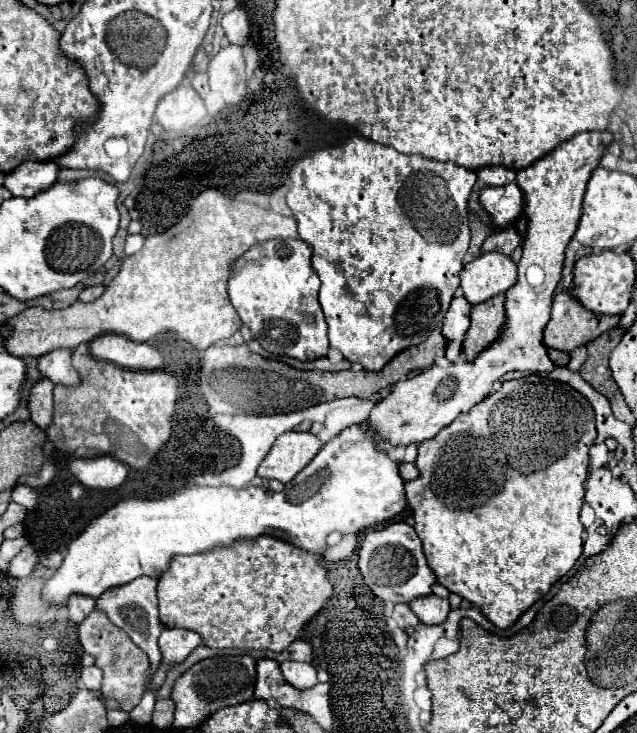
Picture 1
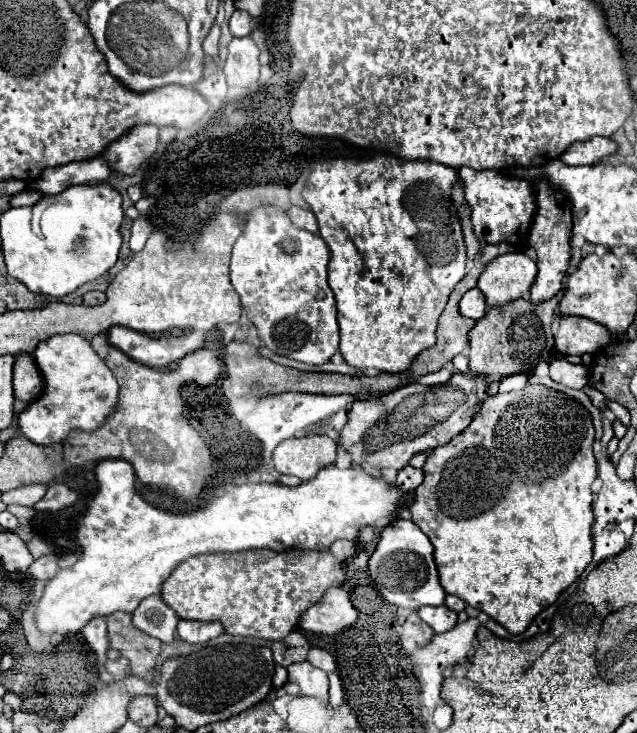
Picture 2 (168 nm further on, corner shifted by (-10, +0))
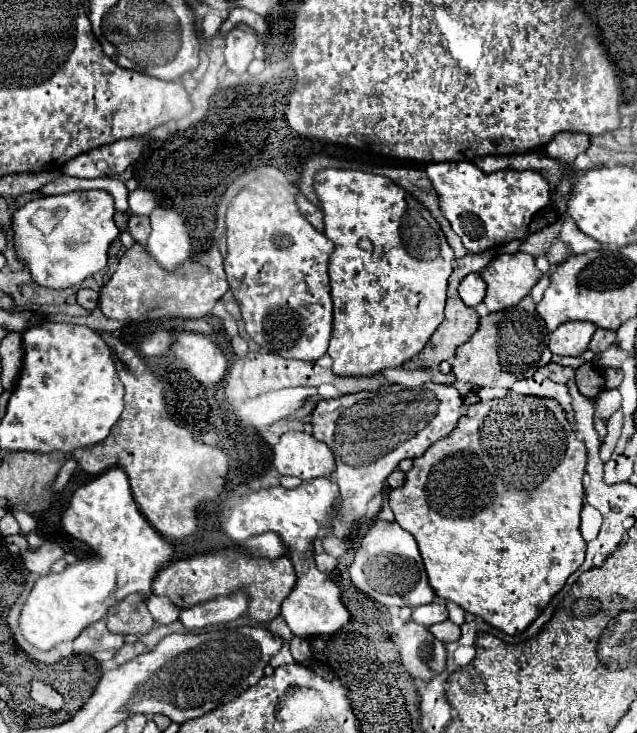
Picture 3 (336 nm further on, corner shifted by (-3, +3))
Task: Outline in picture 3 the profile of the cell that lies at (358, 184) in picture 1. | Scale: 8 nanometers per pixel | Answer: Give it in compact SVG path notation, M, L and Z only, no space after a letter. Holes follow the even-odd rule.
M323 170L315 176L315 194L321 202L323 222L325 222L325 236L335 244L335 252L329 260L329 280L331 280L331 298L333 298L333 336L329 342L329 356L333 358L333 372L339 376L365 376L365 374L377 374L385 368L401 366L403 362L415 358L423 346L427 344L427 338L439 328L443 318L443 306L445 306L445 290L447 290L447 278L453 272L453 250L447 244L447 238L443 236L441 224L433 218L433 214L417 200L413 194L403 190L401 186L395 186L391 178L359 172L359 170Z

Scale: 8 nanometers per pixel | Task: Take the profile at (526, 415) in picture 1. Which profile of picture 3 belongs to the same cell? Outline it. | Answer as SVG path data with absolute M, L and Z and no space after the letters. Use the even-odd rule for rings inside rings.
M509 392L507 396L503 396L503 398L493 398L493 400L489 400L489 402L479 402L479 404L473 404L473 406L467 406L465 408L465 412L463 412L463 416L461 416L461 420L459 420L459 424L457 424L457 428L453 430L453 434L449 434L447 438L443 438L443 440L437 440L423 456L419 456L419 458L415 458L413 460L413 468L407 472L407 480L405 480L405 484L401 486L401 488L395 488L395 490L391 490L389 492L389 506L391 506L391 510L393 510L393 514L395 514L395 522L397 524L401 524L407 532L411 532L413 534L413 538L417 540L417 544L419 544L419 552L421 552L421 556L423 556L423 564L425 564L425 570L427 570L427 576L429 576L429 584L431 584L431 588L435 590L435 594L439 596L439 598L443 598L443 600L451 600L451 602L455 602L457 606L461 606L463 610L467 610L467 612L471 612L471 614L475 614L475 616L481 616L481 618L485 618L485 622L487 624L491 624L491 626L495 626L495 628L499 628L499 630L503 630L505 634L519 634L519 632L523 632L539 614L541 614L541 610L549 604L549 600L565 586L565 582L567 582L567 578L583 564L583 558L585 558L585 540L581 538L581 532L579 532L579 512L581 512L581 506L583 506L583 484L581 484L581 480L583 480L583 474L585 474L585 462L587 462L587 450L585 450L585 444L581 442L581 440L577 440L577 434L575 434L575 430L573 430L573 426L569 424L569 420L567 420L567 414L565 414L565 410L563 410L563 406L557 402L557 400L553 400L553 398L539 398L539 396L523 396L523 394L515 394L515 392Z

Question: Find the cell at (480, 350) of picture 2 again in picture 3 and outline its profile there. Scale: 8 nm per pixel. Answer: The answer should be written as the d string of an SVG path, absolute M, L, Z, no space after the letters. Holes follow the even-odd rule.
M525 296L515 306L479 318L477 332L457 348L453 360L453 374L457 376L457 380L471 382L475 388L511 388L513 382L533 376L537 368L551 362L553 354L549 350L547 338L549 332L545 328L545 322L535 312L535 300L531 296Z

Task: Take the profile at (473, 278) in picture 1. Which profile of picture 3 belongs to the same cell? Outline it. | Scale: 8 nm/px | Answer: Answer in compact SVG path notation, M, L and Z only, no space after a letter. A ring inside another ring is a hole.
M517 252L497 254L489 266L485 266L481 276L487 284L487 296L483 302L489 312L499 312L527 296L533 284L541 278L541 272L531 254Z

